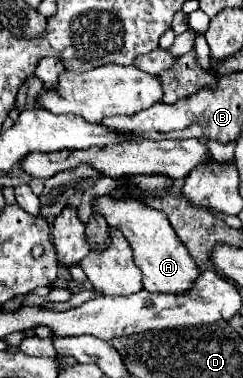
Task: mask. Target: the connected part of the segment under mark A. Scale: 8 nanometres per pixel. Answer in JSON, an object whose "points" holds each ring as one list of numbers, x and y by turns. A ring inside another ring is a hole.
{"points":[[95,196,91,212,95,216,103,216,105,222,111,228,119,228,123,236,129,240,135,256,135,264,143,272,143,286,149,292,173,292,181,294,187,292,191,282,197,278,199,268,189,256,187,248,181,244,177,234,173,232,173,226,169,224,167,216,163,212,157,212,155,208,143,204,143,200,129,200,127,196,113,198,113,196]]}

